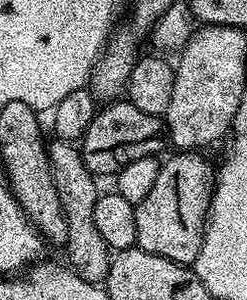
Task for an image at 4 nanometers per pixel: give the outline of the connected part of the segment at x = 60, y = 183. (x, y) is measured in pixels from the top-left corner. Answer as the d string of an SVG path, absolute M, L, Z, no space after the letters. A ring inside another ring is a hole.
M53 139L48 142L47 148L51 179L55 179L55 192L59 195L59 204L63 206L63 215L67 215L67 243L63 249L69 252L68 264L83 279L94 283L104 282L109 274L111 250L107 243L103 243L103 235L99 235L95 227L98 178L87 167L87 163L83 163L80 148L74 142Z

